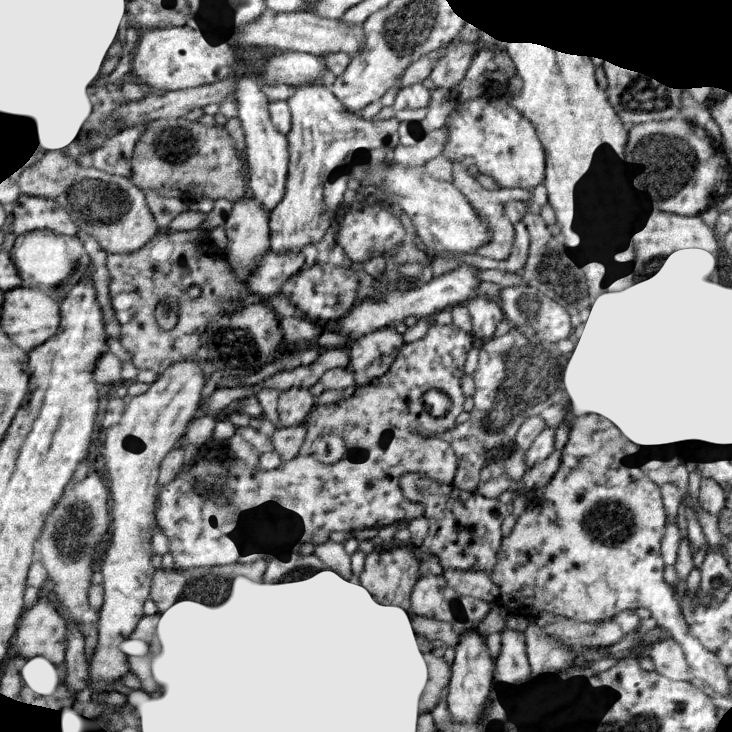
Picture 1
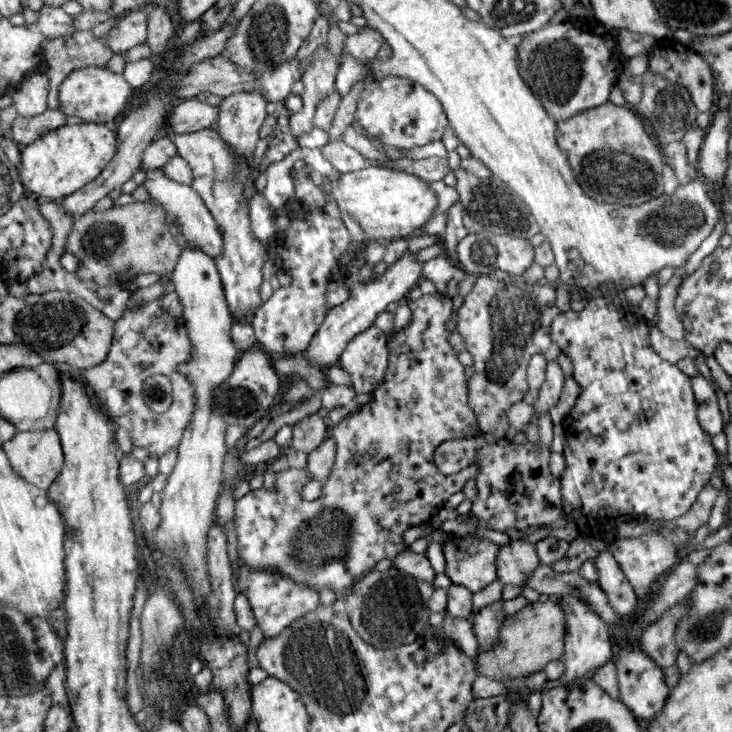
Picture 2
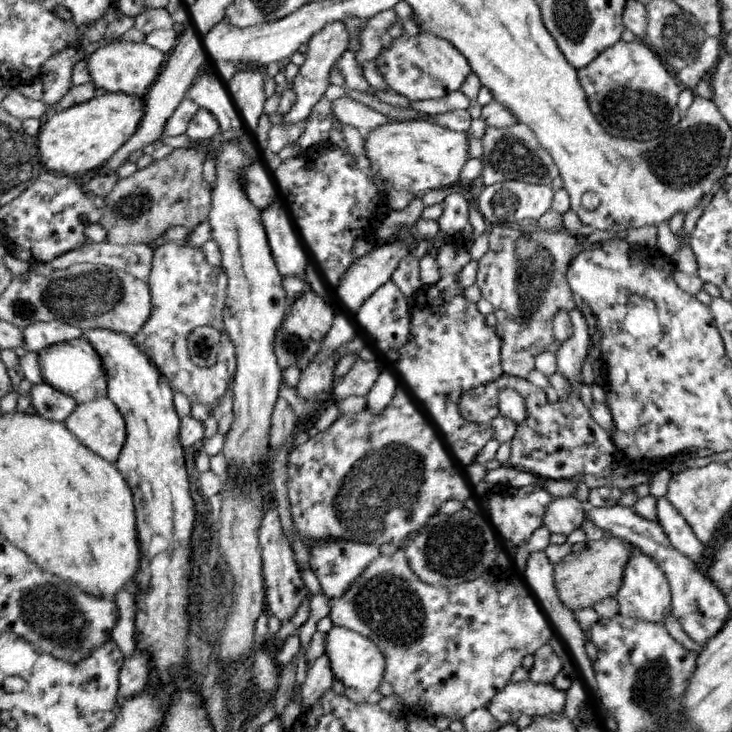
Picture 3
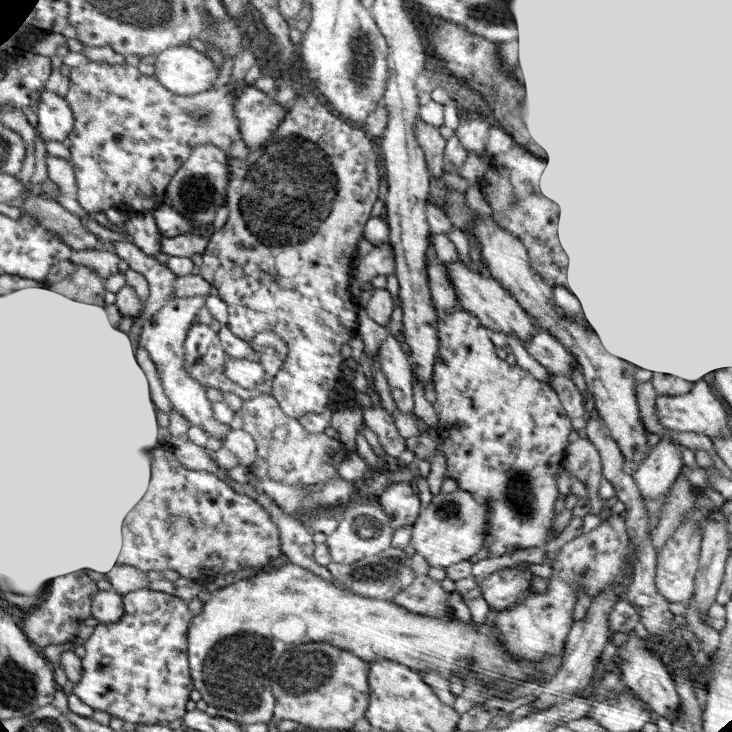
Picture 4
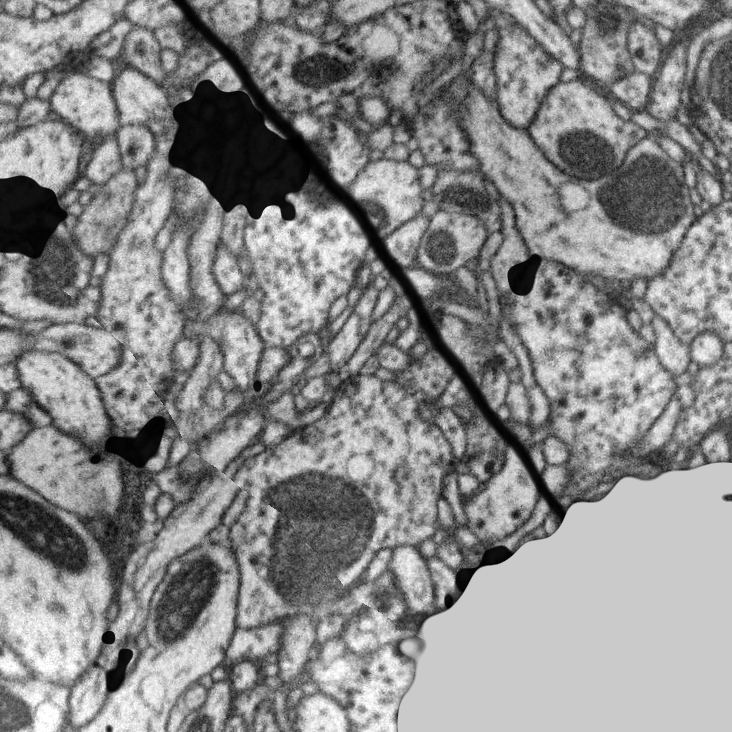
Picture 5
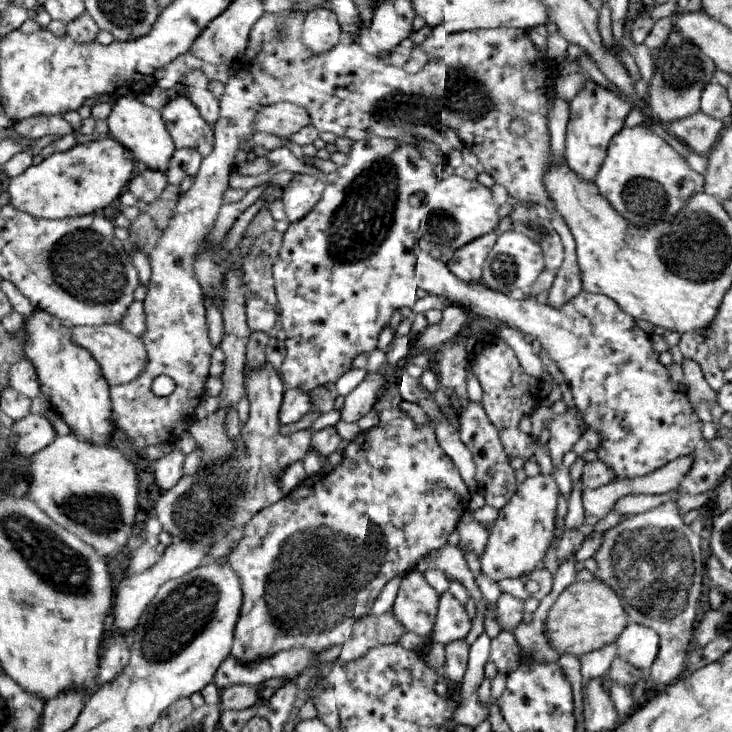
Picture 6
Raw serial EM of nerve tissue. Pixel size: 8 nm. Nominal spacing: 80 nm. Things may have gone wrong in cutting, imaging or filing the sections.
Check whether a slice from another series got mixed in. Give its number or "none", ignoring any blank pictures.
none

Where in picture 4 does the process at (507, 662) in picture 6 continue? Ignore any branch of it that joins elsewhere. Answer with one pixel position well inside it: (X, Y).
(105, 264)

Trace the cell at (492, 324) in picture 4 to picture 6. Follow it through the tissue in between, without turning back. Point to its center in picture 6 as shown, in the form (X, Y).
(228, 496)

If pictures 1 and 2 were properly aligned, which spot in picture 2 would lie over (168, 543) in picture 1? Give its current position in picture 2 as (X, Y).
(250, 609)

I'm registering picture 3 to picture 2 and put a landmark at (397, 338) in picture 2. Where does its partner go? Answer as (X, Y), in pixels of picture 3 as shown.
(417, 289)

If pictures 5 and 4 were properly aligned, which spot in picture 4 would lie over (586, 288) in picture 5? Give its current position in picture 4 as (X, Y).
(229, 567)

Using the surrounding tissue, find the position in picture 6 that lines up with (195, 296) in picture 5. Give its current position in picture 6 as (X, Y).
(224, 324)

